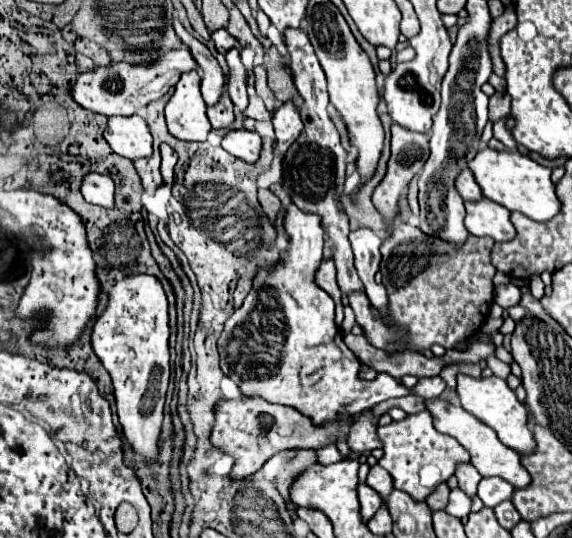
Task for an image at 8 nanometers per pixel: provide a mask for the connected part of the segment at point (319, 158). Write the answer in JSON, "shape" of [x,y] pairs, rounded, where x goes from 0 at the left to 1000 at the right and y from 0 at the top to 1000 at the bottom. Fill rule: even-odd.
{"shape":[[[528,52],[500,56],[500,89],[507,100],[507,123],[514,134],[514,156],[531,182],[531,197],[524,201],[524,216],[531,227],[531,242],[521,260],[503,275],[493,316],[497,316],[497,349],[514,379],[535,394],[556,394],[563,401],[563,420],[577,439],[577,450],[587,457],[584,487],[587,487],[587,524],[601,546],[636,543],[633,524],[619,502],[615,465],[608,450],[608,405],[598,394],[594,364],[601,361],[601,316],[605,316],[605,279],[594,268],[594,253],[573,219],[573,171],[570,171],[570,141],[563,123],[545,93],[545,82]]]}

